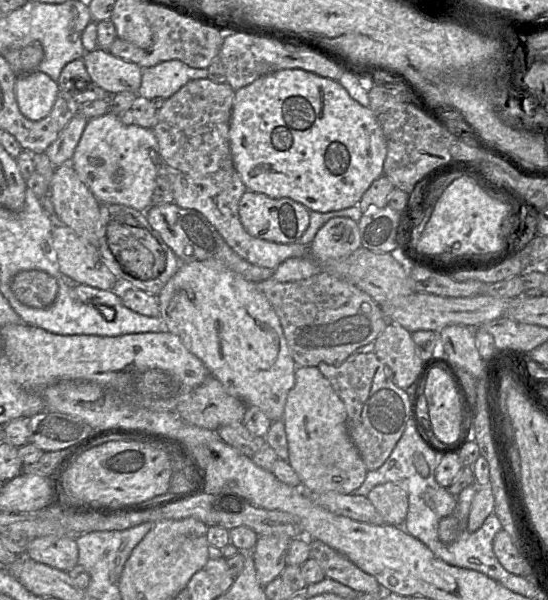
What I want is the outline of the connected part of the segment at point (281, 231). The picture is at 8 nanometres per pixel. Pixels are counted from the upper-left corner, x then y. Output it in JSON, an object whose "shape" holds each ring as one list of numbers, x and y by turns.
{"shape":[[246,190,238,204,240,222,253,237,280,244,292,244,309,225,309,210,289,198,272,199,265,194]]}

